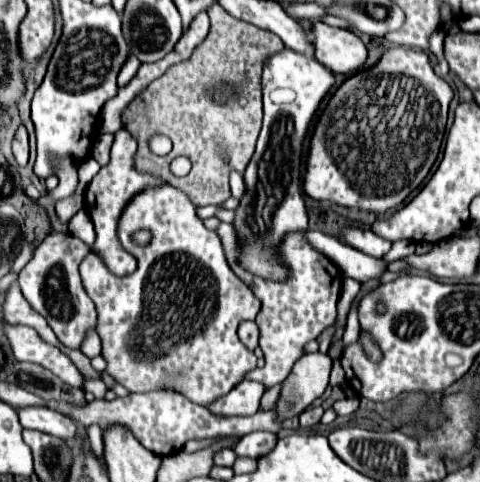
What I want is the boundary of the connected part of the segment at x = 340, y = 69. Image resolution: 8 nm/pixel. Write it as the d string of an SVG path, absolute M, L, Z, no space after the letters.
M314 21L312 31L316 35L316 59L324 63L332 73L354 75L364 67L368 59L368 49L356 33L330 27L322 21Z

